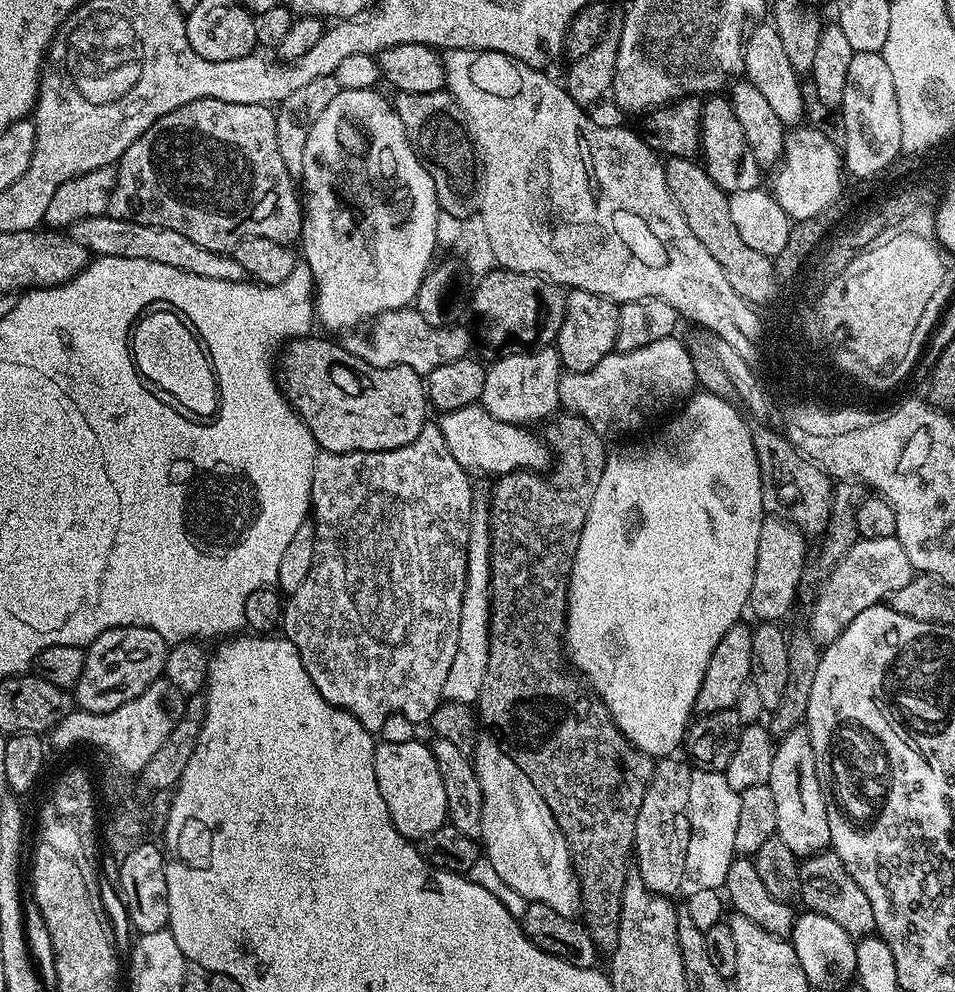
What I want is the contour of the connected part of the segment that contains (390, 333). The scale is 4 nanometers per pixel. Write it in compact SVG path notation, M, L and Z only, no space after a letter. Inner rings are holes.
M411 307L383 312L371 321L372 333L368 337L352 334L343 341L344 349L362 357L370 366L389 368L390 366L410 366L410 370L427 374L446 362L461 360L469 355L472 340L464 328L437 326L426 322Z

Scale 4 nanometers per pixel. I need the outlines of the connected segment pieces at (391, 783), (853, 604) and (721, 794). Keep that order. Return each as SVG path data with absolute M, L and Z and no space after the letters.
M388 740L385 744L377 743L374 754L374 778L378 778L378 790L382 790L386 810L390 810L390 818L398 834L402 834L407 840L418 842L426 834L438 830L438 826L448 823L446 786L442 786L442 774L438 770L438 762L427 743L419 744L416 740Z
M894 535L890 538L857 539L855 544L846 550L846 554L829 572L823 584L819 585L816 601L812 604L812 628L810 635L817 644L827 646L862 614L862 610L870 610L870 606L885 603L894 590L906 586L914 575L910 558L906 558L906 550L902 542Z
M693 771L690 778L690 846L686 846L686 877L697 888L723 889L730 862L738 853L734 833L738 826L740 793L726 782L722 772Z

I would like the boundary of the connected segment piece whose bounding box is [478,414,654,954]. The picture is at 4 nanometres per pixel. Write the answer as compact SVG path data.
M560 414L547 421L548 429L542 433L549 449L554 453L554 463L547 474L521 470L508 472L495 481L496 489L490 492L490 511L492 514L492 617L490 618L490 662L486 662L486 678L482 681L482 694L478 701L478 716L481 721L489 724L491 731L502 741L502 747L522 771L538 786L538 794L546 798L546 806L550 806L550 814L558 822L562 834L572 851L572 865L576 867L576 875L580 878L580 906L582 923L587 928L590 938L596 944L597 953L611 954L618 946L618 922L622 910L622 890L630 875L630 865L634 860L634 845L636 842L636 819L638 810L642 810L642 798L646 798L646 786L650 786L650 778L654 767L653 757L640 752L624 736L624 729L619 728L608 712L608 706L601 702L595 691L590 690L579 675L564 669L566 664L566 649L564 646L564 627L568 617L568 587L570 574L576 561L578 542L582 538L582 526L586 522L586 514L590 514L590 502L594 502L594 490L598 490L598 481L602 478L602 470L606 463L604 452L605 437L600 436L587 424L581 416Z

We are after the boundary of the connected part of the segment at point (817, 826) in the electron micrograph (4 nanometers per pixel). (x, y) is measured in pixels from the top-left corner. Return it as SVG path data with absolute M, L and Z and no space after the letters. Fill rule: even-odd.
M801 726L779 737L774 762L770 766L768 785L778 805L776 835L790 846L797 858L823 852L831 845L830 822L826 818L826 802L816 773L816 759L807 727Z

